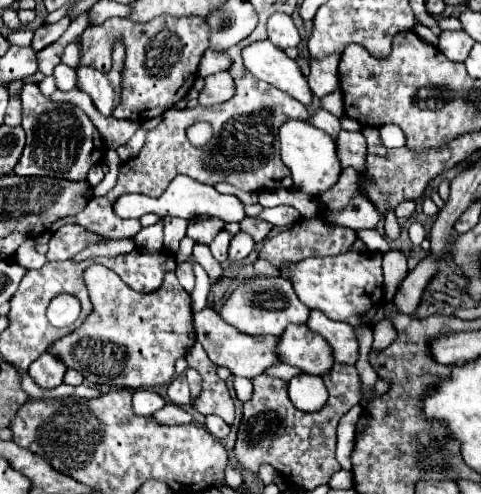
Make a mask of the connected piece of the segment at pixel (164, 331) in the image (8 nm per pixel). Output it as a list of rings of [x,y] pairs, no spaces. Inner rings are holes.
[[[103,264],[85,270],[85,286],[93,302],[93,312],[81,328],[57,340],[49,352],[59,356],[69,368],[79,370],[93,384],[117,388],[153,388],[169,384],[175,362],[189,354],[195,342],[191,324],[191,296],[179,284],[175,272],[167,272],[163,284],[149,294],[139,294]]]

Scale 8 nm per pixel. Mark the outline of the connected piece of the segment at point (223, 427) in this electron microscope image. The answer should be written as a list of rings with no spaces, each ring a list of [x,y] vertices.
[[[207,416],[205,418],[205,428],[215,438],[227,438],[227,434],[229,434],[229,426],[221,418],[217,418],[217,416]]]

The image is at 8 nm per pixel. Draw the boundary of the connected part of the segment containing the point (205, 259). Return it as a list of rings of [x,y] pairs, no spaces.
[[[197,242],[195,248],[193,248],[193,256],[195,256],[195,260],[207,270],[211,282],[217,282],[217,280],[221,278],[221,266],[219,266],[219,262],[211,256],[211,250],[209,250],[207,244],[199,244],[199,242]]]

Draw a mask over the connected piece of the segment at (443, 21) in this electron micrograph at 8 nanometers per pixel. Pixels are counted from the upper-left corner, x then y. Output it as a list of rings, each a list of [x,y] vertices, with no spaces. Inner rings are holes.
[[[437,16],[435,22],[441,30],[461,30],[461,22],[455,16]]]

